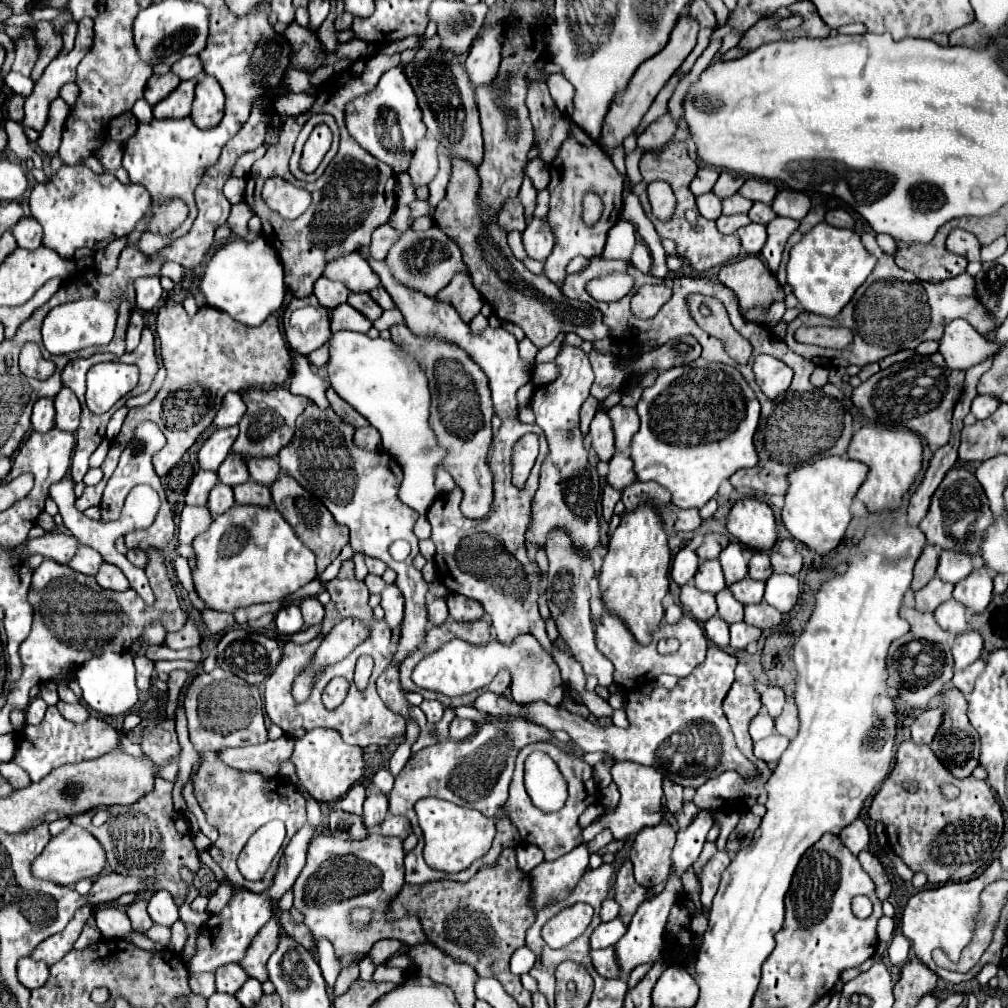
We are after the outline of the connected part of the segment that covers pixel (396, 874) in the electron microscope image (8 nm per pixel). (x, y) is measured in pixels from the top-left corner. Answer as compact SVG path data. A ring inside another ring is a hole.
M371 834L365 840L341 840L335 836L313 838L307 850L307 864L293 886L293 906L301 910L303 924L313 940L327 938L339 956L365 954L381 938L397 938L409 946L427 942L419 918L405 916L389 924L379 916L385 914L391 898L403 888L403 858L405 850L399 838L387 838L381 834ZM353 908L369 908L373 912L367 928L349 926L349 912Z

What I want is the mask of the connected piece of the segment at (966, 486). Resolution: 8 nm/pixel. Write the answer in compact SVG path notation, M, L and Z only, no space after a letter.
M953 468L945 474L943 482L935 490L929 512L919 524L919 528L931 546L937 546L941 550L963 550L965 554L979 558L979 546L983 544L983 534L991 524L993 524L993 512L975 474L971 474L965 468Z

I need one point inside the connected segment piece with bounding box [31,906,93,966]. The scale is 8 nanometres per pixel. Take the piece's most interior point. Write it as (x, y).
(51, 950)

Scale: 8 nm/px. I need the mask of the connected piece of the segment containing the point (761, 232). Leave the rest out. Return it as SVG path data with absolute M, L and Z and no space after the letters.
M749 224L745 228L741 228L739 232L739 240L741 240L741 246L747 254L759 254L765 240L767 240L767 232L765 232L765 226L763 224Z

